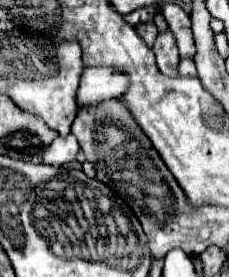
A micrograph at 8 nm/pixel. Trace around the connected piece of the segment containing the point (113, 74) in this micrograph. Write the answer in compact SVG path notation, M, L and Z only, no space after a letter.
M114 66L86 68L80 78L78 106L96 106L102 100L114 98L128 90L128 76Z

